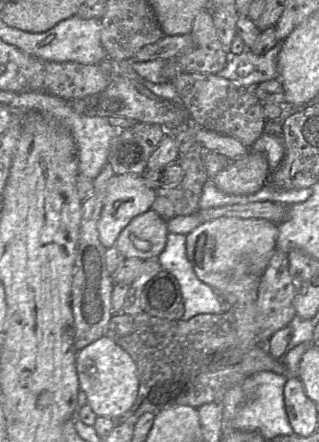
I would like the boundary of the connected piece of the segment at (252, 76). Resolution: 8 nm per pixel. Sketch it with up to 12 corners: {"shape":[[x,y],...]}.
{"shape":[[283,42],[231,56],[218,76],[241,86],[276,80]]}

